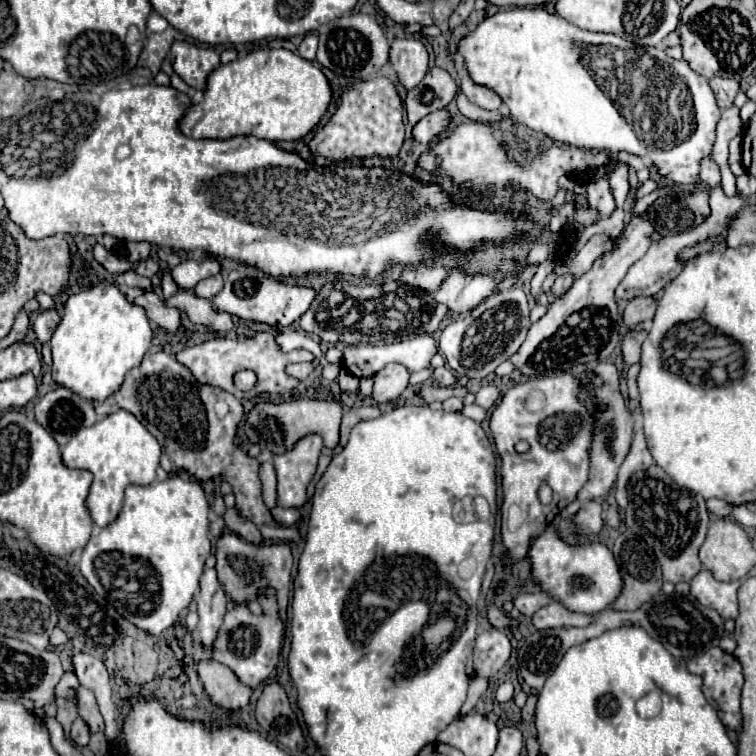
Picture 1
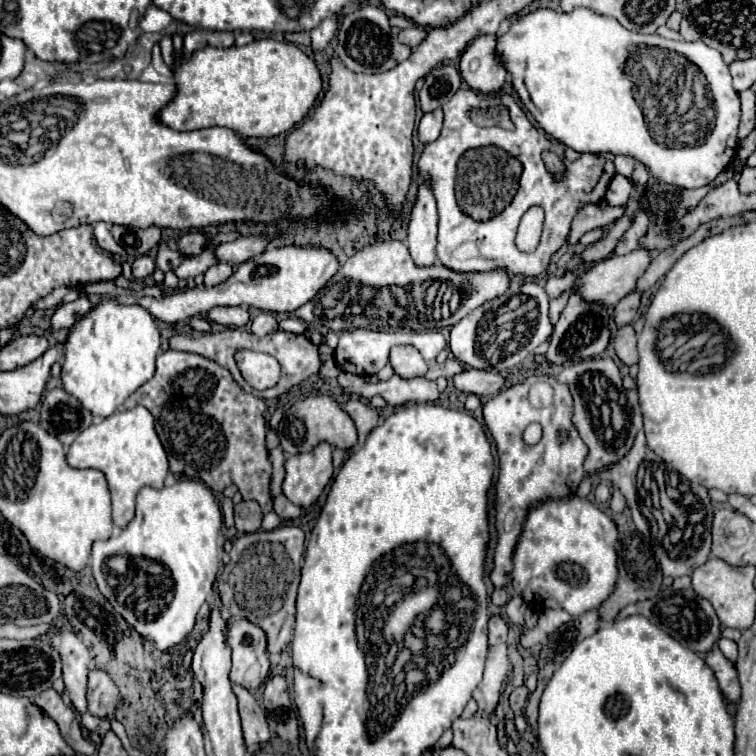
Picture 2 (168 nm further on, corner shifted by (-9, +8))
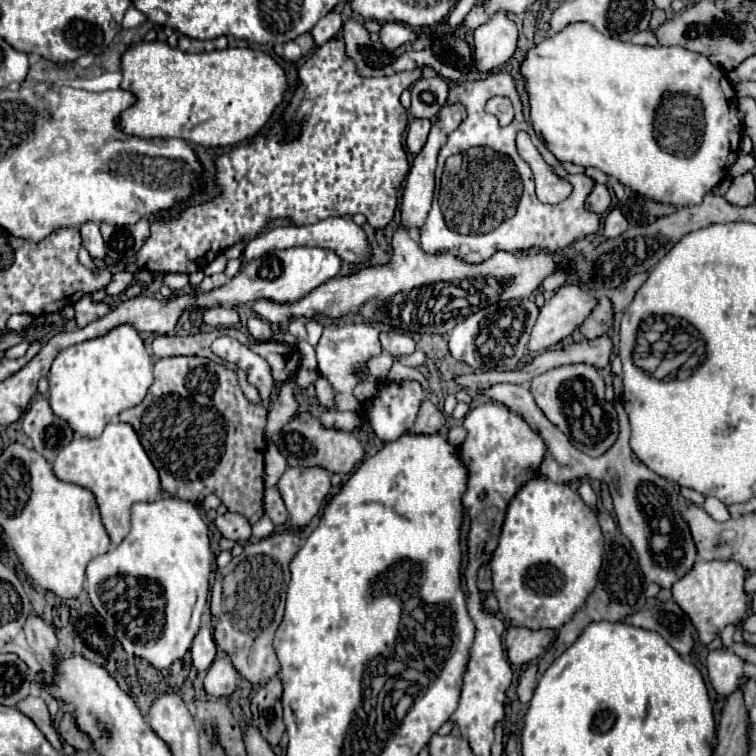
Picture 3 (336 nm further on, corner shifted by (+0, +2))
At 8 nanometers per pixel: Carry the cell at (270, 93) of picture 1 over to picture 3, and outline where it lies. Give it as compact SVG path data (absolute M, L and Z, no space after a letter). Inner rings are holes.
M167 42L131 44L121 56L121 88L135 96L135 104L119 114L117 128L137 138L181 138L197 146L233 146L245 142L271 118L277 104L283 102L287 90L285 72L265 52L251 48L225 48L213 52L181 52Z

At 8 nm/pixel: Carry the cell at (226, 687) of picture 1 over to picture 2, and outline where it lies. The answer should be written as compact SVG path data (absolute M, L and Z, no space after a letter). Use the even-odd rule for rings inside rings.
M236 684L234 694L238 698L238 714L240 714L240 722L242 722L244 740L248 744L248 748L252 752L256 752L256 750L260 750L260 744L264 744L270 738L266 714L260 710L256 698L248 692L248 688Z

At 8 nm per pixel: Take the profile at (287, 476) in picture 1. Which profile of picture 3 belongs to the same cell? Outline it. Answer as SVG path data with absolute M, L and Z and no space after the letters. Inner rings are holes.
M287 468L277 482L281 498L289 510L293 526L307 526L323 506L331 490L329 472L323 468Z

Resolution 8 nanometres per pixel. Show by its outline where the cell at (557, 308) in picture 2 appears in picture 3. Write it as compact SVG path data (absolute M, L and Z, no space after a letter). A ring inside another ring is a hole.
M577 284L561 286L541 308L539 318L533 326L529 350L543 352L569 336L595 308L595 298L591 298Z

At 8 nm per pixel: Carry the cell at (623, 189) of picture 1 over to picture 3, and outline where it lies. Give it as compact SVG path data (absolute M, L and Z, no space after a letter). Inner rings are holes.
M595 184L591 194L587 196L587 202L585 202L587 210L595 212L595 214L603 214L609 210L611 206L611 192L607 190L605 184Z

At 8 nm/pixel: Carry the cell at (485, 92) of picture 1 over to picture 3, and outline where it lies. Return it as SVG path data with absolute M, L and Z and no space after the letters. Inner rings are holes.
M495 12L485 24L475 28L475 62L481 72L491 72L491 68L507 62L517 50L517 24L503 12Z

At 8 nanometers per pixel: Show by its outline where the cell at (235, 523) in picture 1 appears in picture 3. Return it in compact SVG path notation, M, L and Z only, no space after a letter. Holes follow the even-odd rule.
M227 512L223 516L217 516L215 526L223 534L223 538L229 538L241 544L247 544L251 540L251 524L241 514Z

